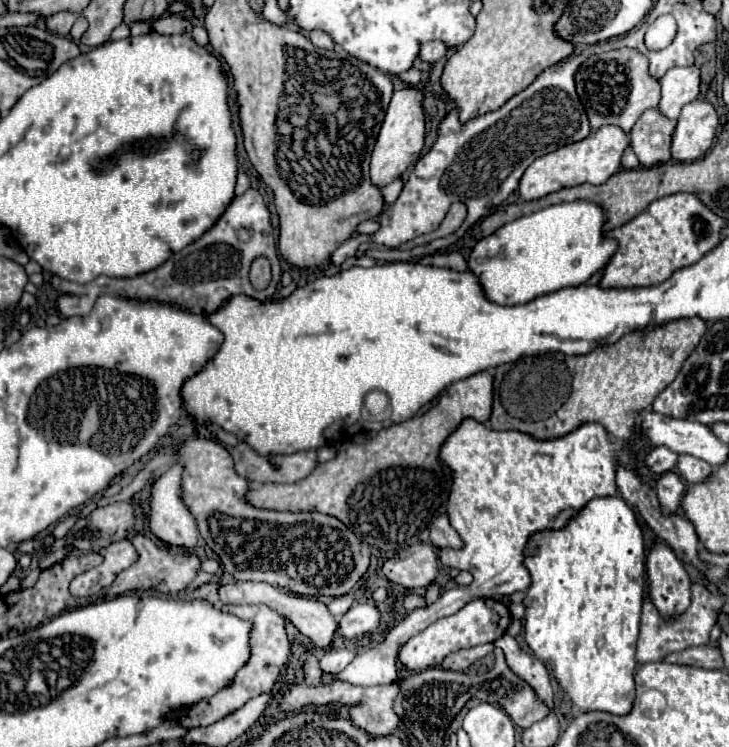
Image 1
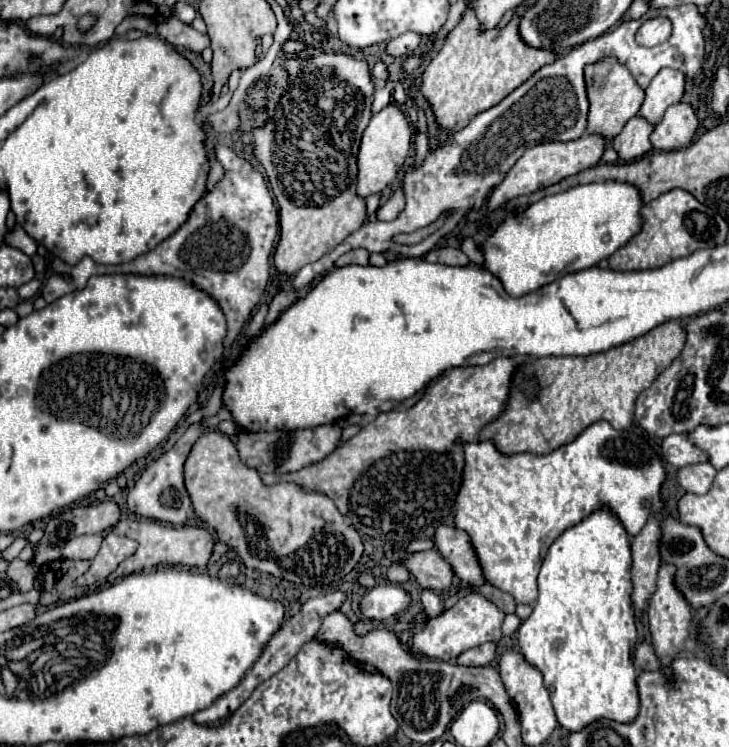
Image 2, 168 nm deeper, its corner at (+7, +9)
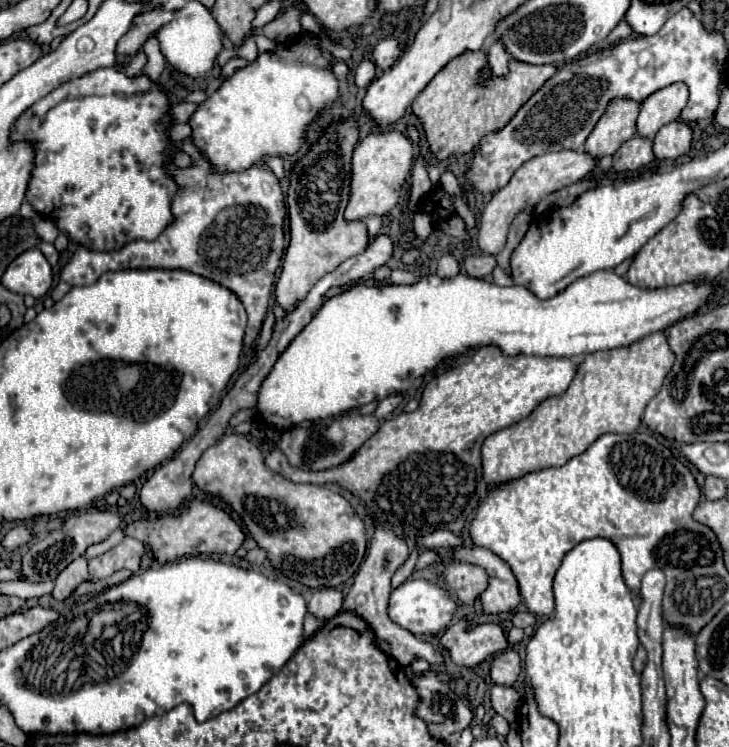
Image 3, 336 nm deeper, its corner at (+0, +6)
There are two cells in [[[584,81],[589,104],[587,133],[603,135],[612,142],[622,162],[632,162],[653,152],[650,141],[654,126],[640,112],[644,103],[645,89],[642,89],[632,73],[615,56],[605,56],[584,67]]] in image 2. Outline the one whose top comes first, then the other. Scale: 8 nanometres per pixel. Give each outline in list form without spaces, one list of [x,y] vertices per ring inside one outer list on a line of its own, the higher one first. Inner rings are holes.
[[[605,56],[585,65],[584,81],[589,104],[587,133],[598,133],[612,142],[622,132],[626,122],[639,114],[645,99],[645,89],[636,83],[632,73],[615,56]]]
[[[636,114],[635,117],[628,120],[622,132],[612,140],[614,150],[619,155],[619,160],[632,162],[632,160],[638,160],[653,152],[650,137],[654,126],[640,114]]]

